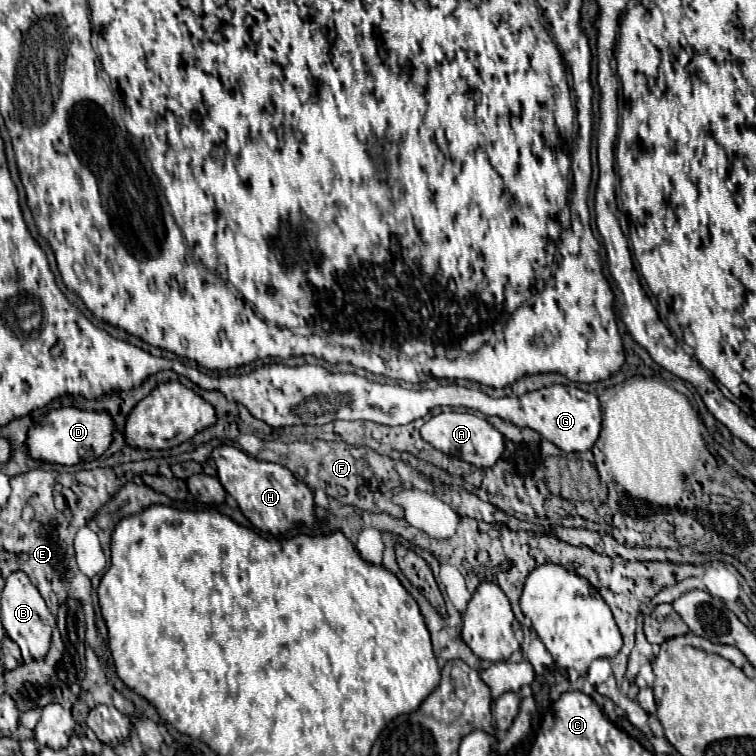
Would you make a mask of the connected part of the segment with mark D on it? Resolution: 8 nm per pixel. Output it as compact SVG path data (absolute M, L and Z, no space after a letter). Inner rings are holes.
M65 406L51 410L37 422L37 426L31 426L27 438L29 456L63 466L93 462L105 454L107 446L111 446L113 432L115 420L111 418L111 414L107 414L107 410L81 410L75 406Z

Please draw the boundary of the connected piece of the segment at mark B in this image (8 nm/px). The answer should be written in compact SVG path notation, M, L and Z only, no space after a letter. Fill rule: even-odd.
M13 572L5 582L5 588L1 592L1 622L5 626L7 636L21 648L25 662L39 660L43 658L43 654L47 654L51 644L53 618L39 590L29 582L29 578L23 572Z

